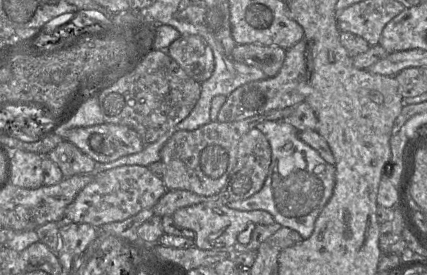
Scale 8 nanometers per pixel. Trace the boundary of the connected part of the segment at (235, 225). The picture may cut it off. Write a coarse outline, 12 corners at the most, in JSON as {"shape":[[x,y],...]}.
{"shape":[[202,202],[176,210],[203,250],[232,250],[250,224],[273,224],[264,210]]}

